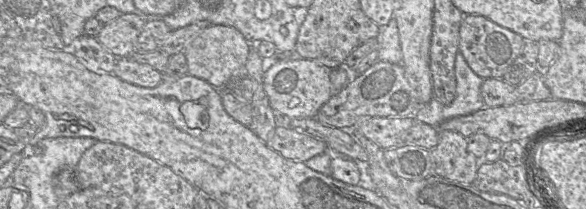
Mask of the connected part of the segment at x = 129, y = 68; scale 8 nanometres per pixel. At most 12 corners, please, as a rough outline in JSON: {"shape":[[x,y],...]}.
{"shape":[[130,57],[117,58],[113,74],[147,88],[163,81],[161,72]]}

